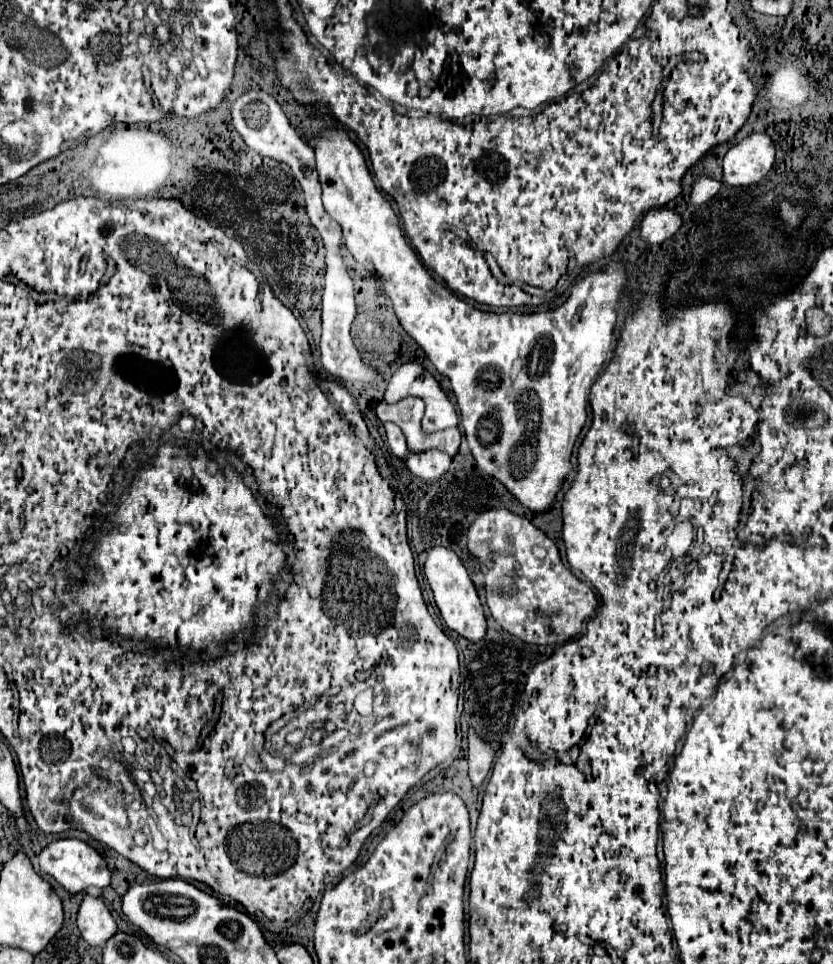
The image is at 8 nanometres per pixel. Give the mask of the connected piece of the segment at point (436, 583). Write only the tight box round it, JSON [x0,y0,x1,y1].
[424,546,486,642]

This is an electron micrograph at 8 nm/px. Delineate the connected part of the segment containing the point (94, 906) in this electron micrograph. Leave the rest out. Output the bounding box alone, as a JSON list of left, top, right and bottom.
[76,894,118,946]

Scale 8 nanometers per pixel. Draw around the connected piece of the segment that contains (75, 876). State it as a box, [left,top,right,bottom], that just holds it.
[40,838,110,892]

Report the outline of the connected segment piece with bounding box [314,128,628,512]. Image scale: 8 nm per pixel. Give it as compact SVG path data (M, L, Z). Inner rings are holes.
M336 128L322 130L314 140L314 150L326 212L342 226L344 244L356 262L382 280L402 328L422 346L434 368L450 378L458 400L464 434L476 458L476 466L482 472L498 478L524 506L536 512L546 510L562 486L562 480L570 472L570 454L586 422L586 400L590 388L612 348L612 334L618 320L616 308L628 284L626 262L610 262L610 266L590 272L572 286L568 300L552 310L528 314L476 310L446 286L436 284L436 280L418 260L416 252L402 236L398 216L388 200L378 192L366 166L366 158L350 140L348 132L340 132Z

